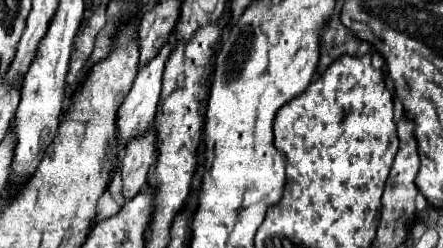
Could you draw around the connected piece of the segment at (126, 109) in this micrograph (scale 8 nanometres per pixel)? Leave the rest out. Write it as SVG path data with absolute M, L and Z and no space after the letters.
M171 34L167 46L163 46L153 60L141 66L127 98L119 108L119 146L153 124L163 86L163 70L173 46L177 46L175 34Z

